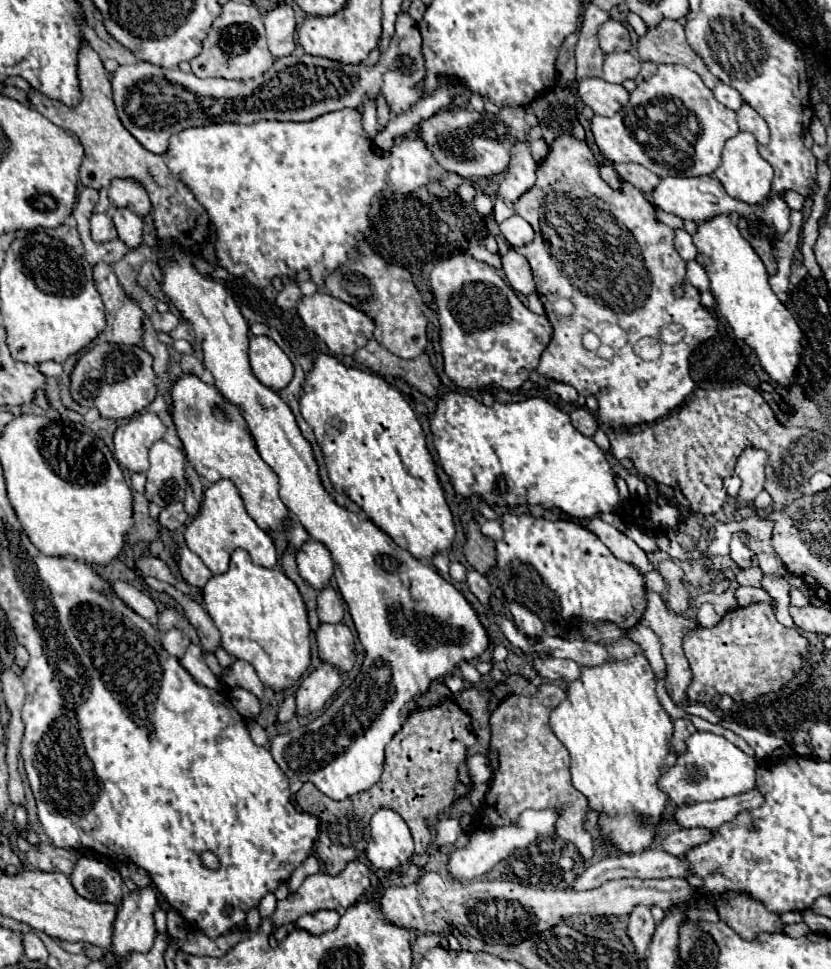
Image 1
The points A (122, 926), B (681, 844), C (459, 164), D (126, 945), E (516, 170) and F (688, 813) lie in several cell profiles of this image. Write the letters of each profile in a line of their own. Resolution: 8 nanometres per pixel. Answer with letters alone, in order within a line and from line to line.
A D
B
C
E
F

